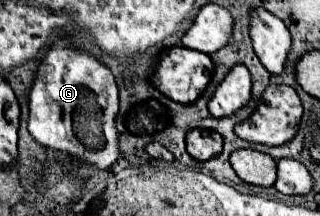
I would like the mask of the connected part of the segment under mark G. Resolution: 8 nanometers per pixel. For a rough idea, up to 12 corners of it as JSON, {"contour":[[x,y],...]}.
{"contour":[[56,41],[30,91],[30,135],[108,171],[118,89]]}

